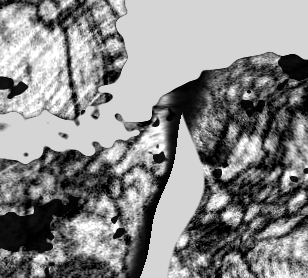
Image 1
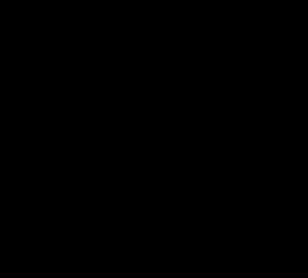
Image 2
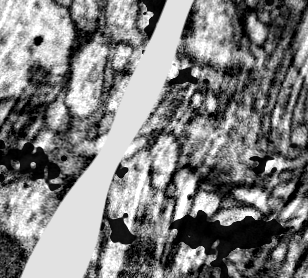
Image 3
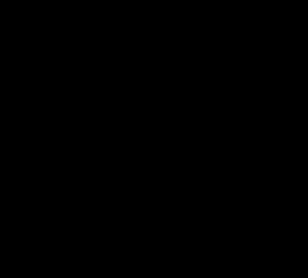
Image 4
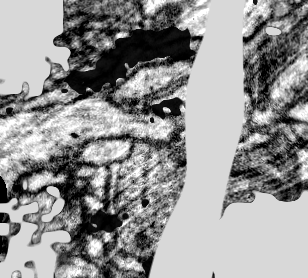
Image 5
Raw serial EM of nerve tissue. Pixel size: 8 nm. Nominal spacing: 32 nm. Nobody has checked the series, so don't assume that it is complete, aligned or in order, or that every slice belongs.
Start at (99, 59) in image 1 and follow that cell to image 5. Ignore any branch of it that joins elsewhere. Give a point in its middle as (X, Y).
(145, 82)

